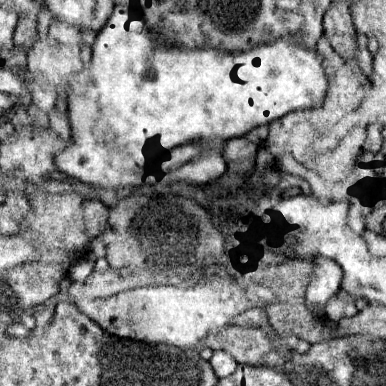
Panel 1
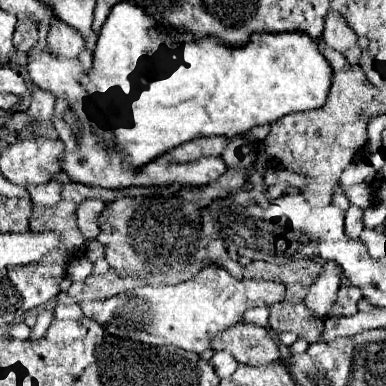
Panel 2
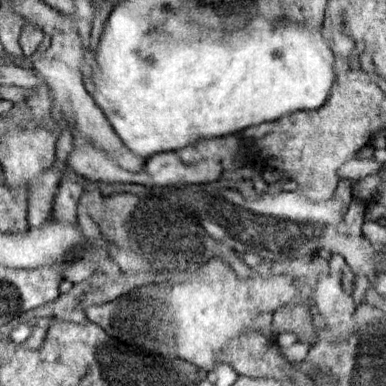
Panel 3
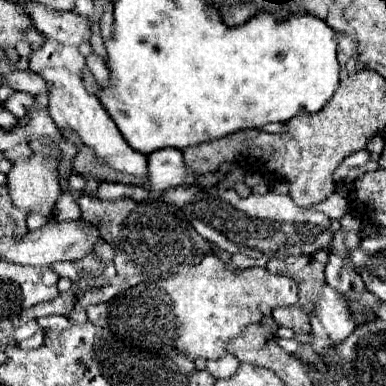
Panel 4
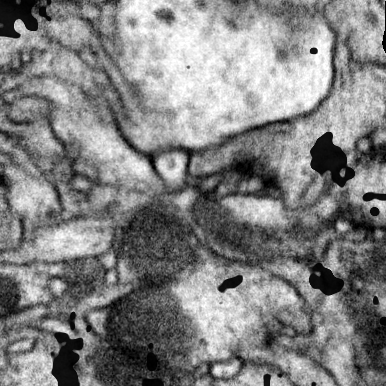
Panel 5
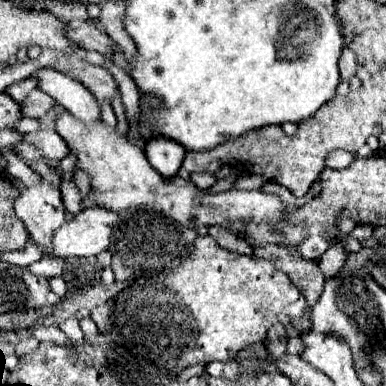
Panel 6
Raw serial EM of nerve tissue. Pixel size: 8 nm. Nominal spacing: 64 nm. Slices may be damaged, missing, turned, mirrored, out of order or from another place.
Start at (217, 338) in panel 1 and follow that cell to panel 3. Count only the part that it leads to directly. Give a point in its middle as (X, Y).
(253, 357)

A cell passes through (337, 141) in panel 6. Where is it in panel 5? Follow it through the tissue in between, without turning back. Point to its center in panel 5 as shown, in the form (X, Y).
(295, 160)

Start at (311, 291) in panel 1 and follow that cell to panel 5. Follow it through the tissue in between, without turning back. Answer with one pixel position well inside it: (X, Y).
(337, 339)

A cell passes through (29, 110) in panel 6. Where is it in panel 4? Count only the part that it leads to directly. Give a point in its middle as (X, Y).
(19, 104)

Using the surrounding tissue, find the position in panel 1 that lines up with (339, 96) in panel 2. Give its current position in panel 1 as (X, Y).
(339, 96)

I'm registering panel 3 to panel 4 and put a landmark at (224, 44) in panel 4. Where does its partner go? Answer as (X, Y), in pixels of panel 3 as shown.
(223, 43)

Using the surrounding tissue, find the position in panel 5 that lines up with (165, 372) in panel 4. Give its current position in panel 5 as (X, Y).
(168, 378)

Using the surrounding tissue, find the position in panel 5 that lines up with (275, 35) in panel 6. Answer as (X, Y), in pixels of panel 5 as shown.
(277, 35)

